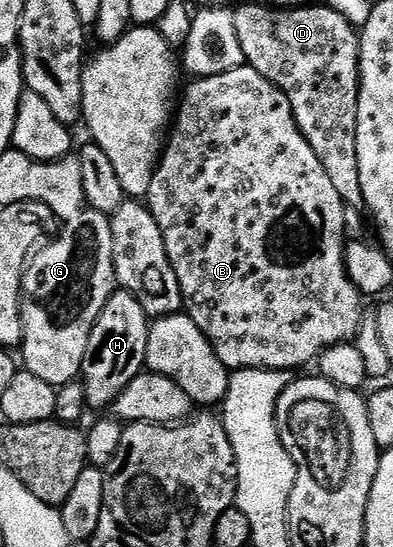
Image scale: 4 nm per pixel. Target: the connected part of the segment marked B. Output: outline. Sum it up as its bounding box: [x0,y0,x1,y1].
[146,63,362,371]

